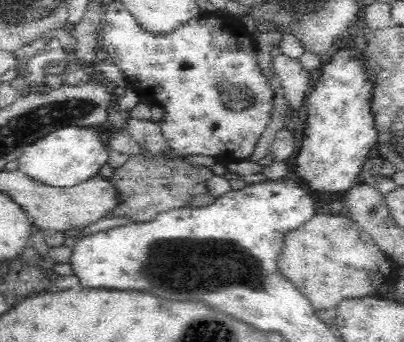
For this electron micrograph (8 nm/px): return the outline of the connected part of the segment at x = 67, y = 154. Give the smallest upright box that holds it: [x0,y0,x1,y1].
[18,127,108,188]

